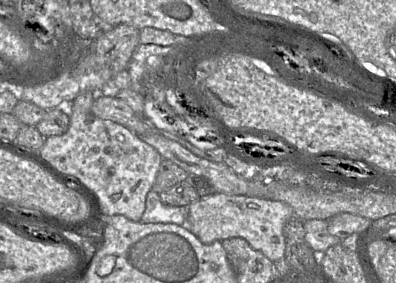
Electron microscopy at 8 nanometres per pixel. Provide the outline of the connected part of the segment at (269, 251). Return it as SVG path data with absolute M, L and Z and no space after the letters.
M214 193L207 197L199 198L187 207L187 227L202 243L211 244L214 241L223 241L229 238L243 238L254 250L262 252L272 262L284 257L285 238L283 229L286 222L293 217L295 217L294 210L286 203L255 196L230 195L226 193Z

